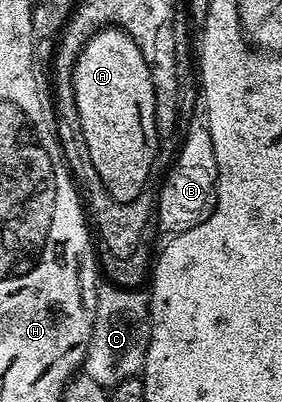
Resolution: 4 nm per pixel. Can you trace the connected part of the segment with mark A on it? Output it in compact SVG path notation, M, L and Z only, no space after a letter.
M97 31L77 55L73 67L74 99L77 101L78 119L82 135L86 137L90 161L105 190L115 201L130 203L149 188L148 176L156 161L156 112L154 111L155 89L151 81L150 67L142 57L138 43L123 31Z

